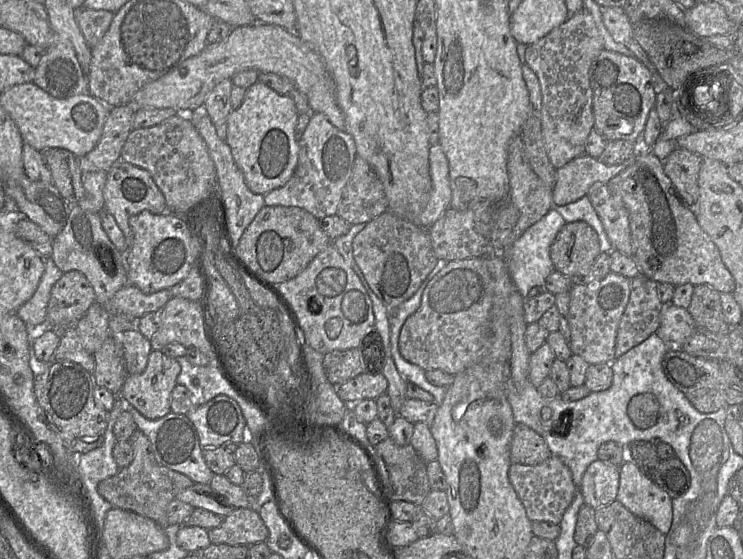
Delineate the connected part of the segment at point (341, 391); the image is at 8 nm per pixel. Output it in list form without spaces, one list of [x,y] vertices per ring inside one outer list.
[[[364,372],[337,386],[339,397],[348,405],[363,399],[377,399],[388,390],[388,381],[383,373]]]

